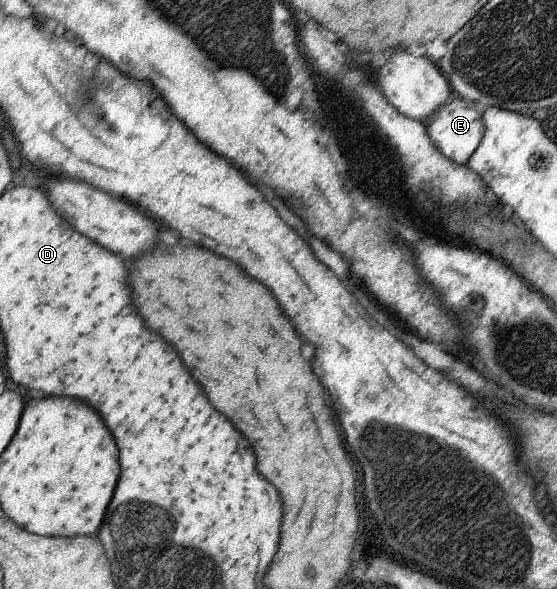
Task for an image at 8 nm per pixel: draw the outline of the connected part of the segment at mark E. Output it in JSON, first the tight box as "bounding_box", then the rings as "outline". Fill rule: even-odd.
{"bounding_box":[422,97,485,165],"outline":[[[452,97],[422,122],[435,148],[457,165],[467,164],[485,133],[482,115],[470,104],[470,100],[463,97]]]}

